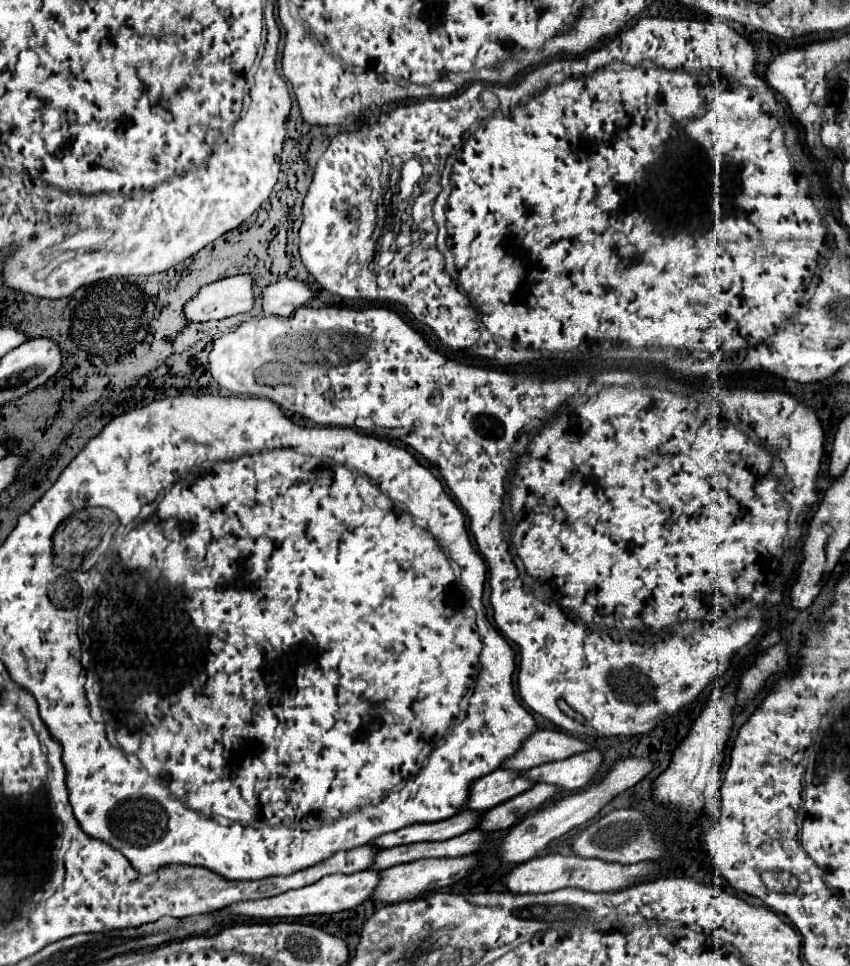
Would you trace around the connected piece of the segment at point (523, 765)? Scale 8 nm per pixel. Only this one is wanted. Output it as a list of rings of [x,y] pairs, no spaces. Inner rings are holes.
[[[537,729],[527,741],[523,741],[519,753],[515,757],[509,757],[503,761],[501,769],[511,769],[511,771],[525,771],[535,765],[543,765],[549,761],[559,761],[565,757],[571,757],[575,753],[591,749],[587,743],[569,737],[567,733],[553,731],[553,729]]]

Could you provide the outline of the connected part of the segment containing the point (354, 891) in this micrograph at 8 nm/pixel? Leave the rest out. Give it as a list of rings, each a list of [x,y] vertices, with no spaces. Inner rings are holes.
[[[359,871],[351,875],[327,875],[319,879],[313,885],[307,885],[303,889],[287,891],[269,899],[259,899],[259,901],[241,901],[235,905],[229,905],[223,909],[219,915],[229,915],[229,917],[253,917],[253,919],[273,919],[273,917],[305,917],[305,915],[323,915],[323,913],[337,913],[345,909],[353,909],[361,905],[365,899],[371,897],[375,885],[379,883],[379,873],[377,871]]]

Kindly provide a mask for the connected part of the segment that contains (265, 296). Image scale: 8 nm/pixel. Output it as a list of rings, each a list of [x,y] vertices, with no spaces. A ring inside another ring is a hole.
[[[279,279],[273,285],[267,285],[261,291],[261,307],[263,315],[289,317],[295,309],[307,303],[313,297],[311,289],[295,279]]]

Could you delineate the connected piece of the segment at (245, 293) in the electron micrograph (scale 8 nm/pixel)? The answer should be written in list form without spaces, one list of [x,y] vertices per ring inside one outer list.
[[[225,277],[205,285],[183,305],[187,323],[203,323],[245,313],[253,307],[253,277]]]

